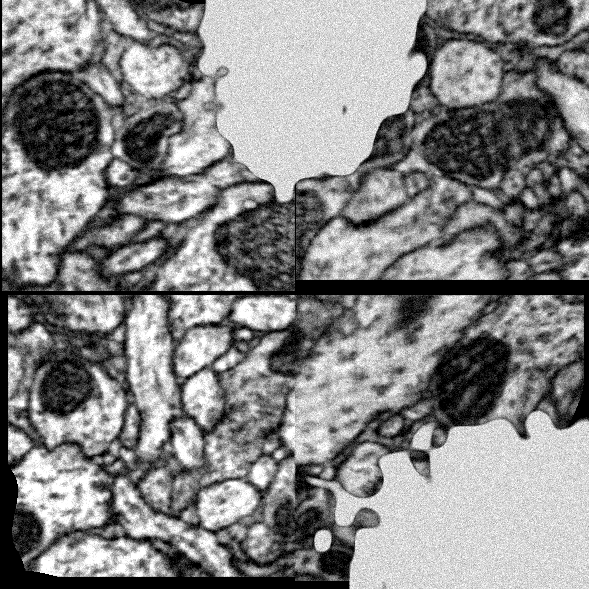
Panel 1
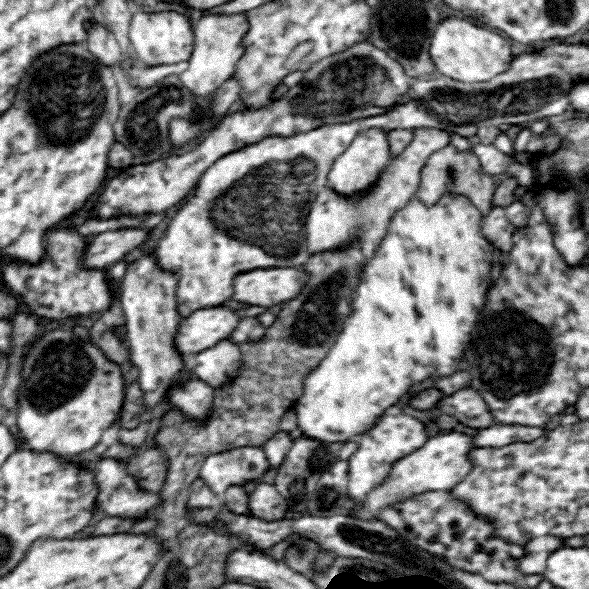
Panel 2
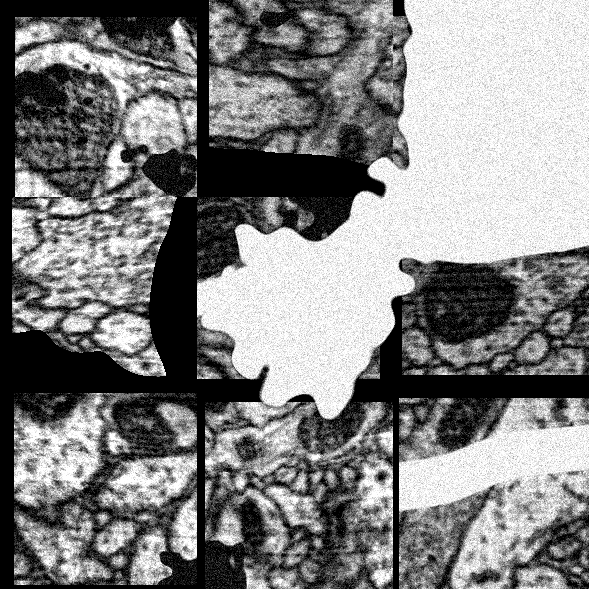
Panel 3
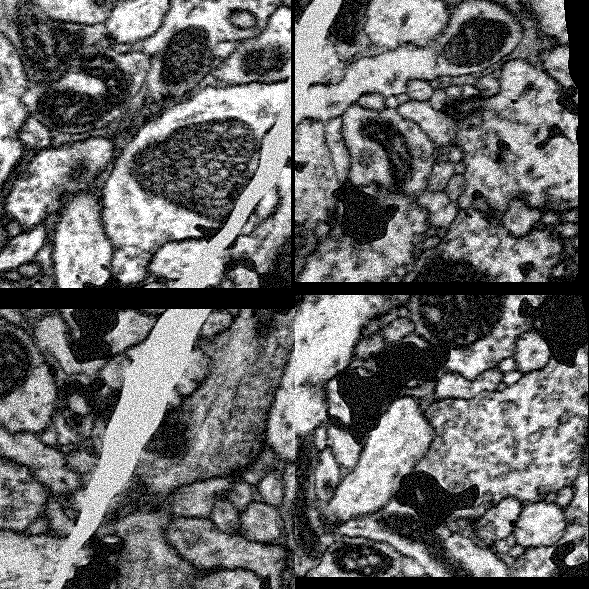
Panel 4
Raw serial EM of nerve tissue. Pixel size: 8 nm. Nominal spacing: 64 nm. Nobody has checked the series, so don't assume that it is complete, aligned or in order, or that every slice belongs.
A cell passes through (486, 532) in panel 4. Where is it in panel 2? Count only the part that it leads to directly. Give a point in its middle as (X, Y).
(537, 550)

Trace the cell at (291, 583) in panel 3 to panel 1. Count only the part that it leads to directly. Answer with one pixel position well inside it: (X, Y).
(519, 274)

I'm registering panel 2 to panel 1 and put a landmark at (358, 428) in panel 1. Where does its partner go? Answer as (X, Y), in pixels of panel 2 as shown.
(395, 401)

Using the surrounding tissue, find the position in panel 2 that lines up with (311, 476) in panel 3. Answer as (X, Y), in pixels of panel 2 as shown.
(510, 133)

